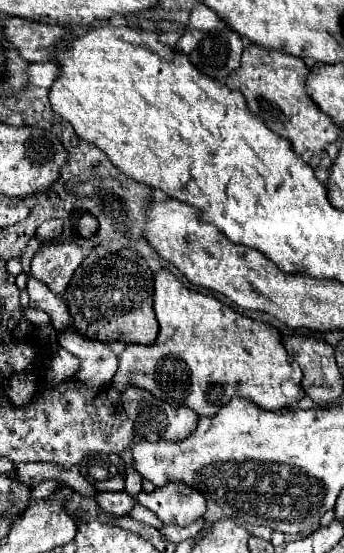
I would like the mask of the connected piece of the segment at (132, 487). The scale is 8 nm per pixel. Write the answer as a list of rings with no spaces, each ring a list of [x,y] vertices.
[[[131,467],[125,469],[125,491],[127,491],[129,495],[133,495],[133,497],[141,491],[141,477],[139,477],[139,473],[135,473],[135,469],[131,469]]]

